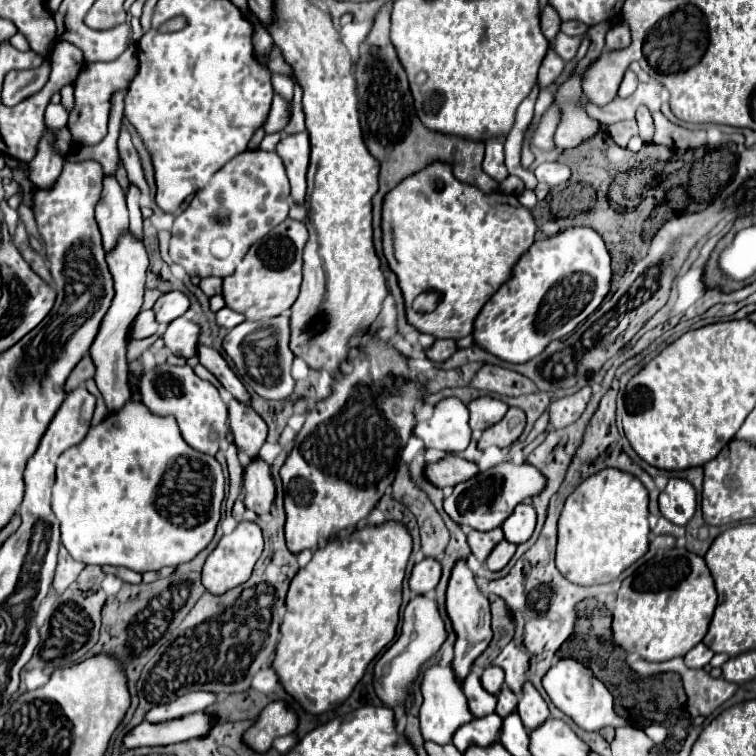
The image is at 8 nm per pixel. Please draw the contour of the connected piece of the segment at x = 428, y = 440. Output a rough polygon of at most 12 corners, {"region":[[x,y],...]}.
{"region":[[442,399],[414,427],[426,449],[450,453],[470,443],[468,407]]}

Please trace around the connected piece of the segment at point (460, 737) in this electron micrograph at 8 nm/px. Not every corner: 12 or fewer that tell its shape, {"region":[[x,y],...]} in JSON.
{"region":[[498,715],[472,719],[454,733],[454,747],[490,747],[500,739]]}

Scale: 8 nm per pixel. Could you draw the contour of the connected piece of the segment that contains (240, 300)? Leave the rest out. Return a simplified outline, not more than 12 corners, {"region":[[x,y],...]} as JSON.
{"region":[[284,219],[222,279],[248,321],[290,309],[306,227]]}

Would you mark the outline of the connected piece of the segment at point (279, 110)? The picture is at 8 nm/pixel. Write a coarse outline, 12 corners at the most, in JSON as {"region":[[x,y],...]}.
{"region":[[274,95],[264,131],[282,131],[290,117],[288,103]]}

